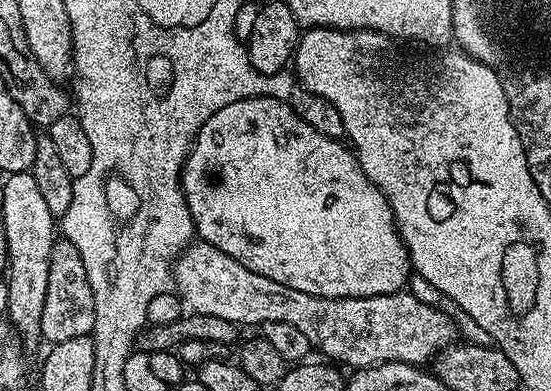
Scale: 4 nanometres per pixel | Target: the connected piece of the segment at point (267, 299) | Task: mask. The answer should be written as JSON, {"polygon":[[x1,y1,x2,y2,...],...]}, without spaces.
{"polygon":[[203,239,184,248,177,257,173,284,189,312,215,314,215,318,227,318,227,322,238,326,287,322,302,332,310,349,317,351,318,348,325,355,322,357,338,365,350,364,353,370,374,368,376,364,425,366,455,340,452,318,435,305,412,296,409,290,342,300,303,294,303,290,291,290,283,282,271,282,271,278,247,270,247,266,235,262,235,258]]}

